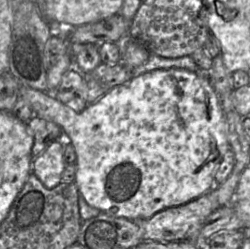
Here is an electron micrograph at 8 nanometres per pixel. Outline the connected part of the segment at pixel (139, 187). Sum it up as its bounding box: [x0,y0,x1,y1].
[19,69,230,219]

